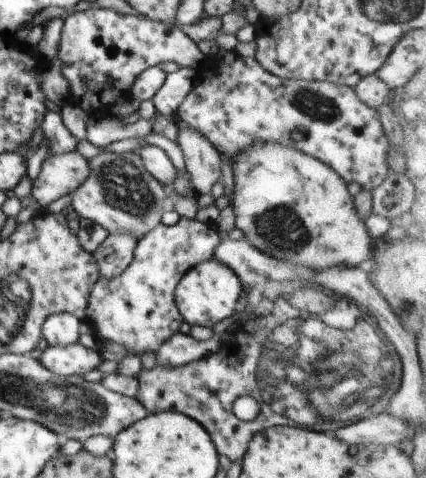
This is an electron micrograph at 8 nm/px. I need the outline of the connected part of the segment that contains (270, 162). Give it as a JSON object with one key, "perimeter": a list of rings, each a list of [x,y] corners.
{"perimeter":[[[259,142],[257,144],[249,145],[247,149],[243,149],[236,154],[232,160],[232,169],[234,174],[234,198],[231,206],[233,207],[236,216],[236,227],[244,232],[245,240],[249,241],[255,248],[258,248],[265,254],[270,254],[275,258],[283,261],[291,261],[295,266],[303,266],[309,270],[325,270],[330,266],[341,265],[359,265],[361,262],[374,256],[376,244],[369,236],[366,224],[359,220],[357,211],[354,205],[354,196],[351,196],[347,190],[347,185],[341,175],[333,170],[328,164],[321,162],[319,159],[309,156],[305,152],[297,149],[272,142]]]}

